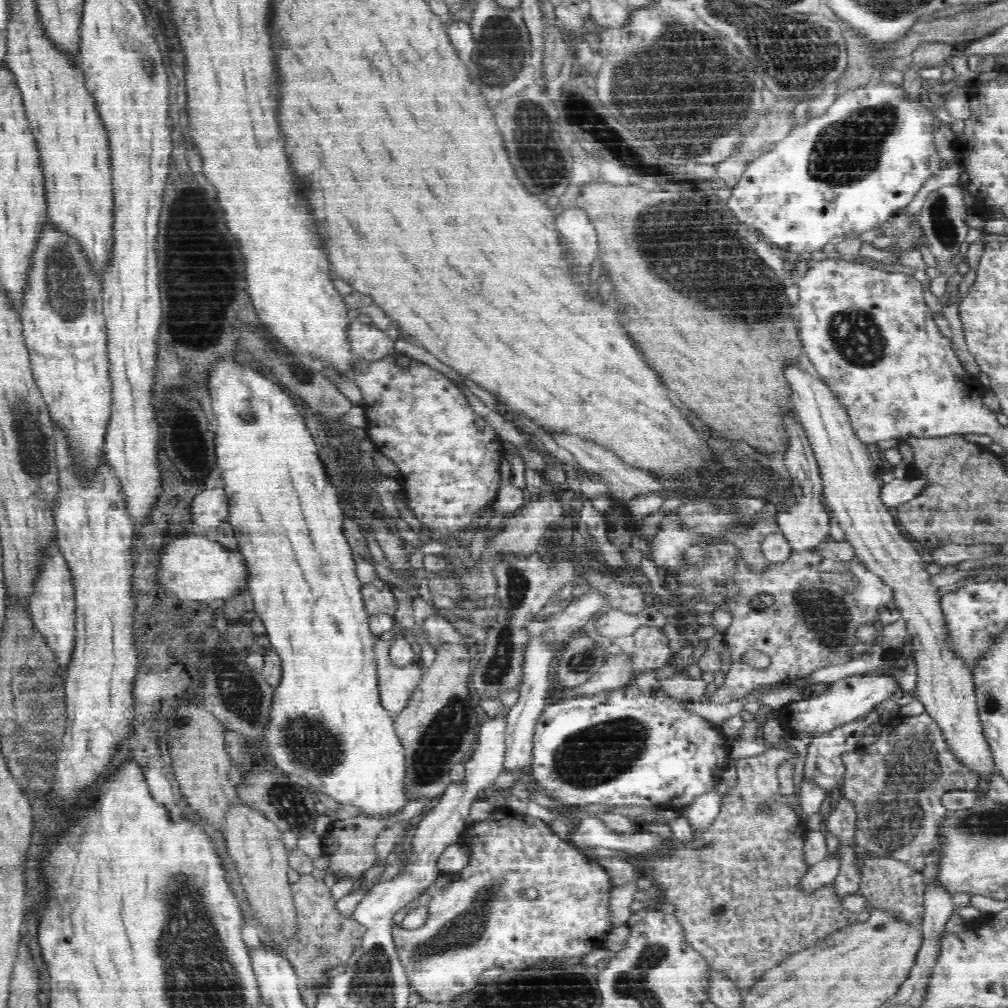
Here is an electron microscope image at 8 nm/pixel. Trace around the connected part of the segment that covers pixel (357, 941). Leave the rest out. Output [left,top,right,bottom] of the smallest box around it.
[282,875,367,984]

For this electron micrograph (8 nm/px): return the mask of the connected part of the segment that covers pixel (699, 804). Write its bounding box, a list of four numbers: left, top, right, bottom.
[679,791,720,834]

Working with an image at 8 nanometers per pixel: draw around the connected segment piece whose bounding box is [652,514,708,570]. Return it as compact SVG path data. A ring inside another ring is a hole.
M667 514L662 520L658 534L652 538L652 559L668 570L672 570L679 563L683 548L704 542L708 543L702 536L682 531L678 523Z

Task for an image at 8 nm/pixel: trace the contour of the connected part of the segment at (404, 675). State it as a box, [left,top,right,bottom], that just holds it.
[373,638,422,713]

